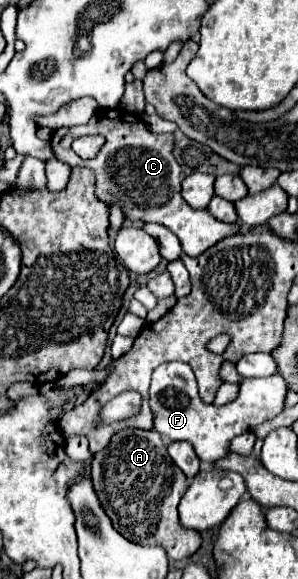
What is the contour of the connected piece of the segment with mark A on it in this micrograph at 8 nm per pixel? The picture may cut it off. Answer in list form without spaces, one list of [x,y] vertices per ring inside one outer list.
[[[128,427],[112,435],[108,447],[94,453],[90,463],[94,489],[114,529],[132,543],[164,547],[172,561],[190,557],[202,543],[200,533],[184,529],[178,521],[178,503],[188,489],[188,479],[182,469],[178,469],[178,465],[174,469],[174,465],[166,443],[154,429]]]

